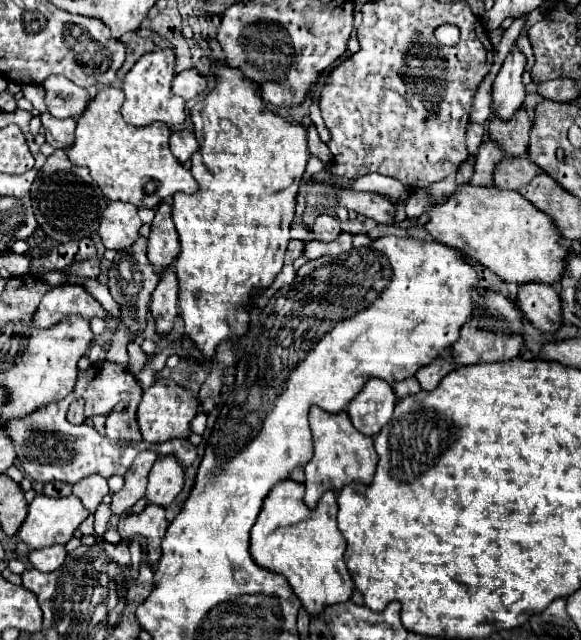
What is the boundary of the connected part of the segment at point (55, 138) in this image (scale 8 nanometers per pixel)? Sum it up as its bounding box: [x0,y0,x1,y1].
[42,113,76,149]

